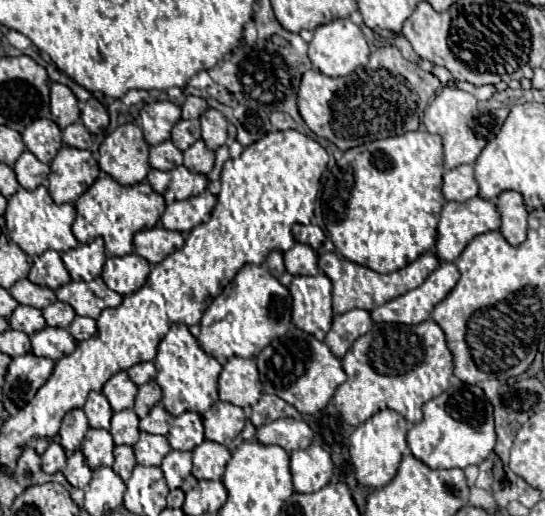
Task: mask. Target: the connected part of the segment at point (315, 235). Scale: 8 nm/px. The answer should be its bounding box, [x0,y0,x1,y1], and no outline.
[292,224,324,252]

